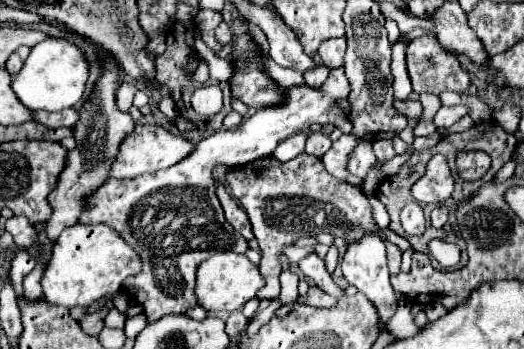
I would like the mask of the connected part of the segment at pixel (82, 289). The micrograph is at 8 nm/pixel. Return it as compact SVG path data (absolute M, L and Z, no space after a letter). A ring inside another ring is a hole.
M72 225L56 239L44 271L44 297L50 305L90 305L110 293L118 293L122 281L140 271L140 257L116 237L108 225Z

